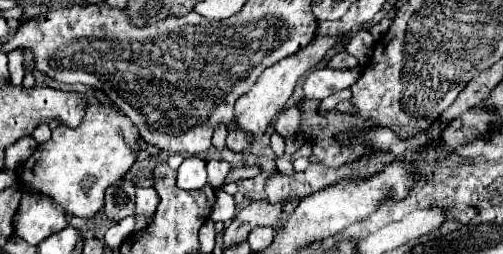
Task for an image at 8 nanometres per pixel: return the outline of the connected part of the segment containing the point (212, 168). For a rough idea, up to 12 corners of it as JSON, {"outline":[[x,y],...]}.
{"outline":[[208,160],[208,184],[222,186],[230,164]]}

